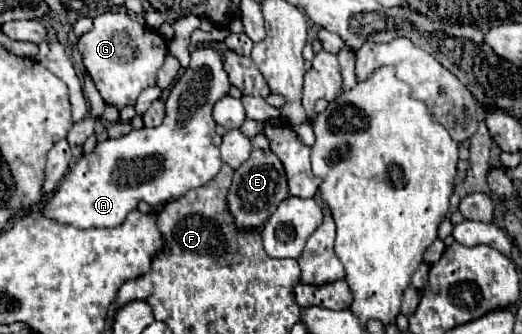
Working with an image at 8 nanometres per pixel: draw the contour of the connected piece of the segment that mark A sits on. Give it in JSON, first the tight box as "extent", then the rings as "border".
{"extent":[41,45,231,229],"border":[[[211,45],[195,47],[189,67],[171,87],[165,101],[163,123],[155,129],[143,127],[119,139],[97,143],[91,155],[83,155],[75,163],[41,213],[61,225],[79,229],[117,227],[125,221],[129,211],[137,209],[139,201],[157,209],[179,199],[189,189],[205,185],[223,165],[219,147],[213,145],[215,123],[211,111],[213,103],[217,103],[221,95],[227,95],[229,87],[231,83],[223,69],[221,51]]]}

